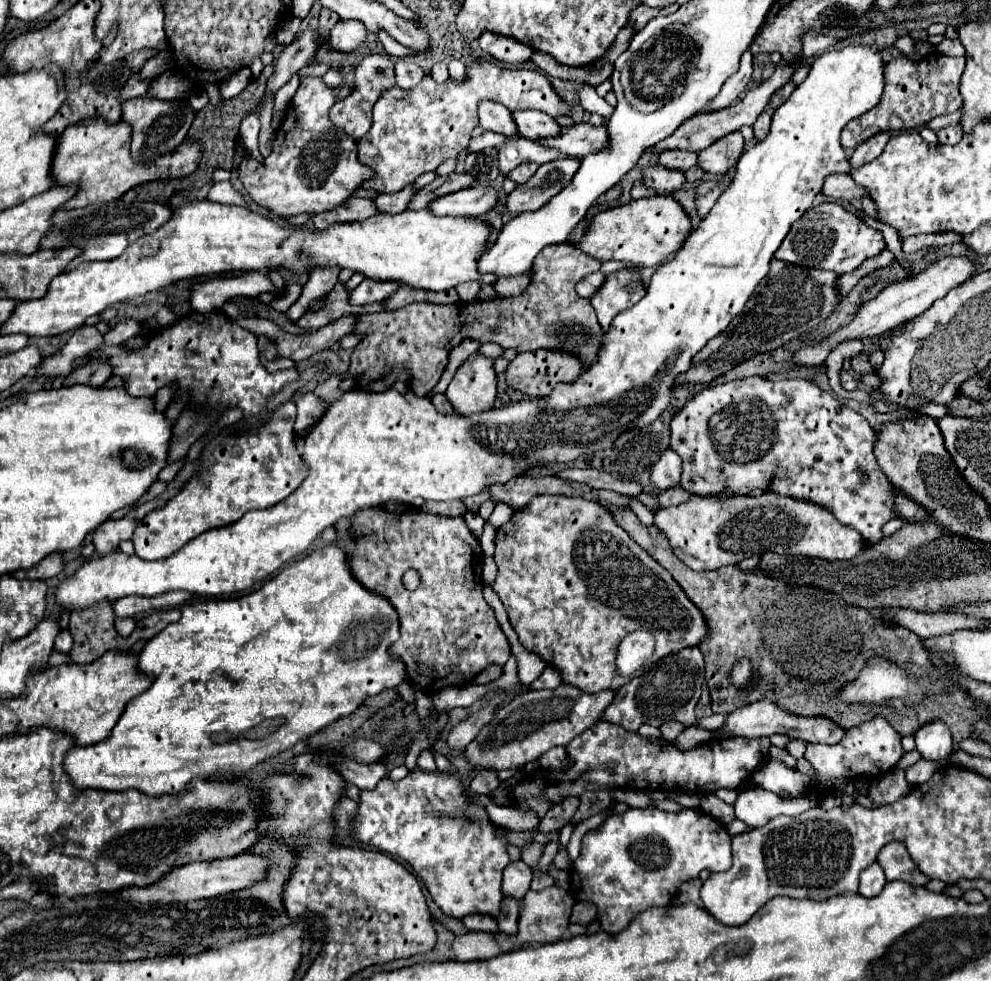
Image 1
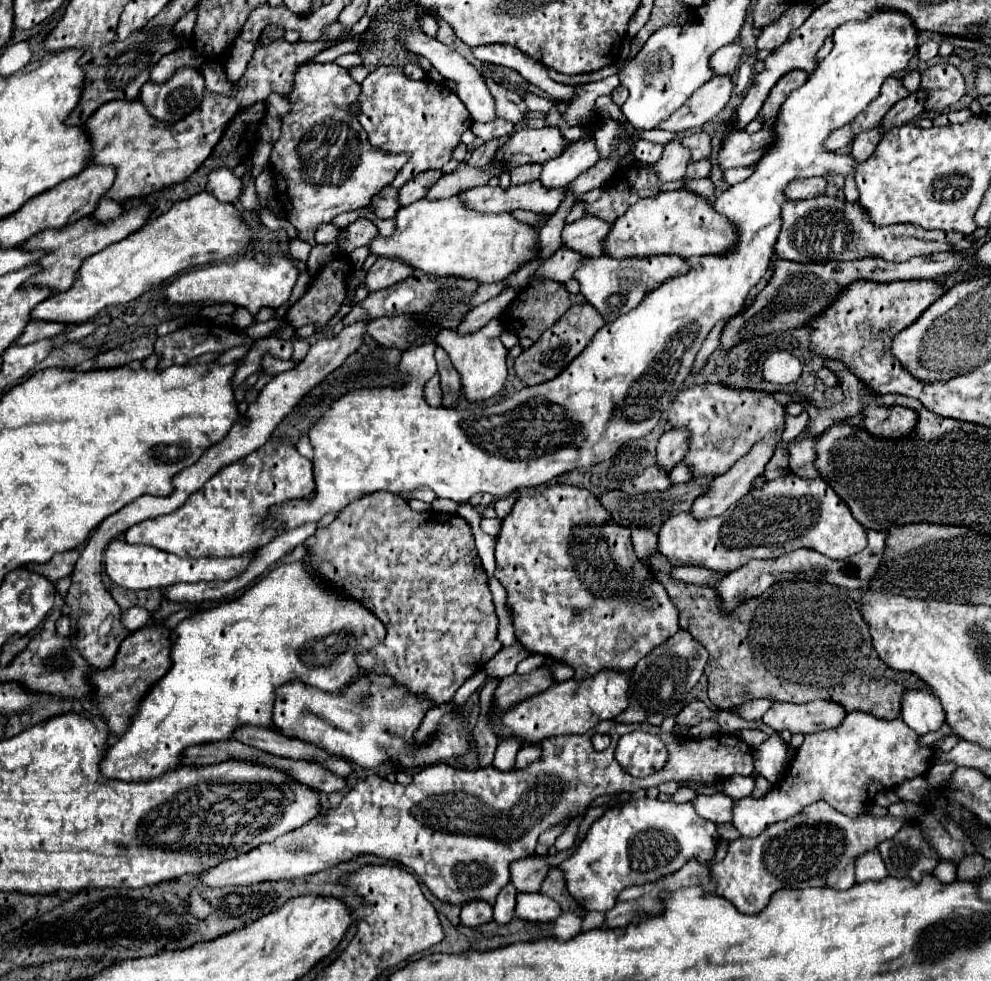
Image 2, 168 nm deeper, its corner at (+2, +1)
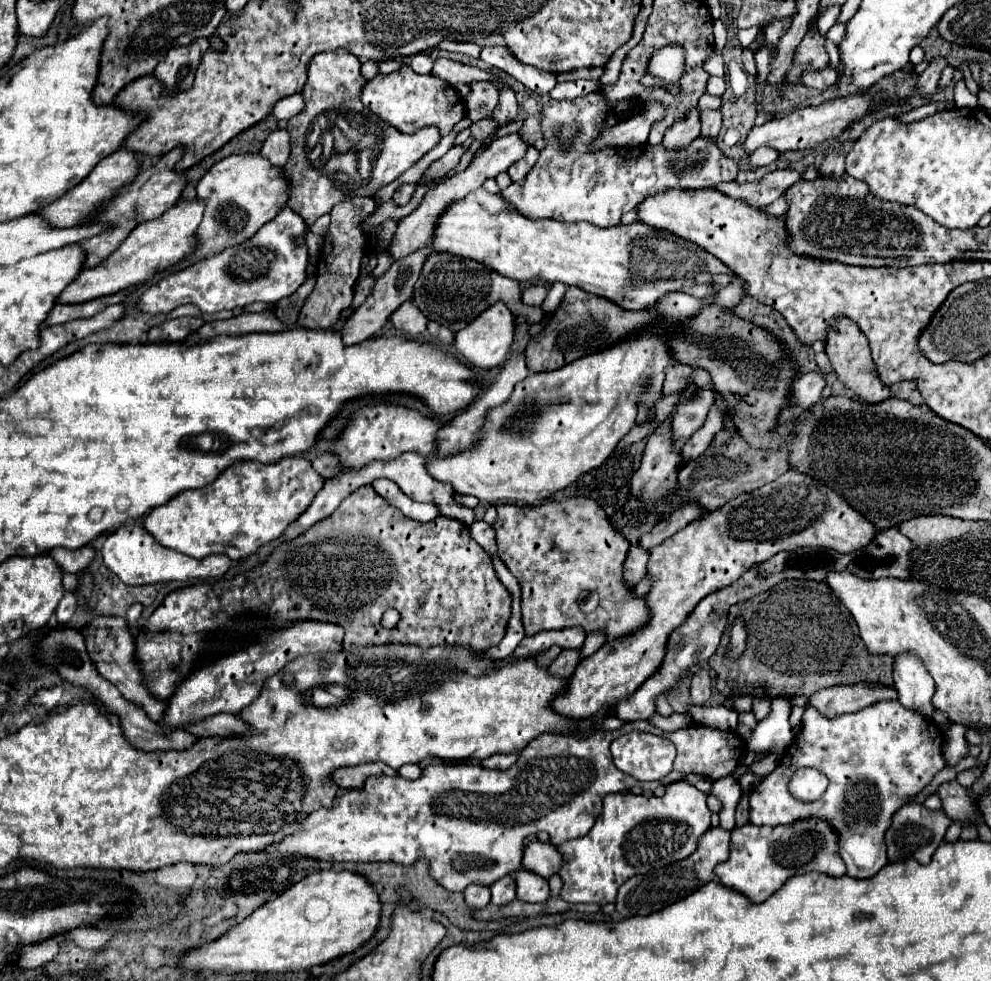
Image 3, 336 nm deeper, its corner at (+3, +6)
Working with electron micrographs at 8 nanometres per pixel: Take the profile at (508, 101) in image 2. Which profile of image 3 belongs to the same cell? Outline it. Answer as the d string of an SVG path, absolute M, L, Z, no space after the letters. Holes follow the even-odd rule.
M479 81L471 85L471 93L465 97L467 117L471 121L487 119L499 103L499 87L493 81Z

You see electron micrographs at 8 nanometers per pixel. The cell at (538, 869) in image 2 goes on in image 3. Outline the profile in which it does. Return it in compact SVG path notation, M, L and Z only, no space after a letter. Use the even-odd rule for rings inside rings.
M533 841L525 847L521 865L523 865L523 869L533 871L535 875L539 875L543 879L549 879L551 875L555 875L559 871L561 857L559 857L555 845Z

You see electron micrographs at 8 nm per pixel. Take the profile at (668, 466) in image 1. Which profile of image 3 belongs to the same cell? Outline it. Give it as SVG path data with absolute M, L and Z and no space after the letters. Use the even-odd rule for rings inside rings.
M713 385L699 389L697 397L679 403L673 417L673 439L687 441L697 429L701 429L711 405L713 405Z

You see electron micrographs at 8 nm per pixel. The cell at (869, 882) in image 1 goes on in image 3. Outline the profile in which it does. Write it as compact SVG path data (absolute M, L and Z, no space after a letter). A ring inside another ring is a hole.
M897 699L877 701L869 707L863 707L861 711L855 711L851 715L841 715L835 719L827 719L825 715L817 713L813 707L807 707L803 715L803 729L795 735L793 745L781 757L775 771L765 775L753 787L749 797L749 823L777 827L777 825L787 825L791 821L807 819L807 817L827 819L839 833L841 857L847 865L849 877L859 877L859 879L873 877L877 871L881 871L887 865L883 835L891 825L891 815L901 805L905 805L909 797L915 797L925 785L929 785L931 779L945 767L943 755L941 755L943 741L945 741L943 731L935 725L935 721L929 721L905 709L903 705L897 703ZM803 767L813 767L825 773L829 779L827 791L821 795L821 799L813 803L797 801L789 793L791 777L795 775L797 769L803 769Z

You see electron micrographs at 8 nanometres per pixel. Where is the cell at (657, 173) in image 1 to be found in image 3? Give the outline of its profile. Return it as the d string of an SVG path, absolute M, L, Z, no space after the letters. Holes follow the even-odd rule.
M691 109L689 115L683 121L677 121L673 127L667 129L663 137L665 149L683 149L691 145L699 137L699 113L697 109Z

